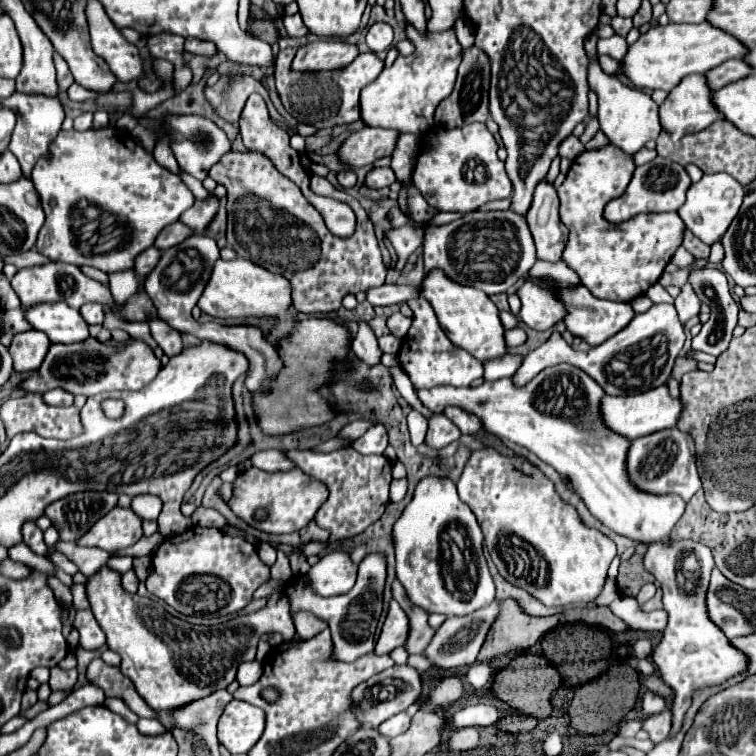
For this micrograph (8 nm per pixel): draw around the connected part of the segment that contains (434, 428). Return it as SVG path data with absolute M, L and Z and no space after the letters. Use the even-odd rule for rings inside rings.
M433 415L431 421L429 421L429 431L425 435L425 445L431 447L431 449L443 449L447 447L449 443L457 441L461 437L461 431L443 415Z

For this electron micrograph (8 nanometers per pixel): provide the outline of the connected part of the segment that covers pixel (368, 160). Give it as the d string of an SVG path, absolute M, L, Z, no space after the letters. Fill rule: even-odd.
M363 127L351 133L341 143L341 147L337 149L337 157L345 167L363 167L371 165L379 157L391 155L395 143L397 143L397 131Z

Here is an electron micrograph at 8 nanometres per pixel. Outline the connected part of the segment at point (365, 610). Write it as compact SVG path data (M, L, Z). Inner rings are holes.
M369 553L361 563L359 563L359 575L357 583L351 591L337 595L337 597L321 597L311 589L311 581L307 575L299 575L285 583L285 597L289 599L291 605L291 615L299 611L309 611L317 619L325 621L331 629L333 641L333 655L339 661L355 661L363 657L365 653L375 649L375 629L383 611L383 589L385 589L385 553Z

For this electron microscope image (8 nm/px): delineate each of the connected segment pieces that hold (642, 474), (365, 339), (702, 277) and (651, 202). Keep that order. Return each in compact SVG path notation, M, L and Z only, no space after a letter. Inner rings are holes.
M675 427L635 439L627 451L625 463L627 463L627 477L639 491L651 495L677 493L679 497L683 497L683 501L689 501L701 489L701 479L695 465L693 439L689 439L687 433L681 433Z
M359 323L359 333L355 335L355 339L351 341L351 351L365 363L375 365L379 363L381 357L381 349L377 347L377 339L373 335L373 331L369 329L367 323Z
M701 267L701 269L691 269L689 271L689 285L695 289L697 297L701 299L701 303L707 303L711 307L711 317L709 321L703 325L701 333L697 337L693 337L691 341L691 347L695 351L705 351L705 353L711 353L711 355L721 355L729 341L731 341L731 333L737 325L737 313L739 313L739 307L735 303L735 299L731 297L731 289L729 289L729 283L727 283L727 277L723 271L715 269L715 267Z
M655 157L653 161L635 167L631 183L627 185L625 193L621 197L615 197L607 203L603 217L611 223L621 223L627 221L631 217L635 217L637 213L659 213L659 211L675 211L683 205L685 201L685 191L691 185L691 179L685 170L685 167L669 161L665 157ZM675 173L678 181L675 181Z

